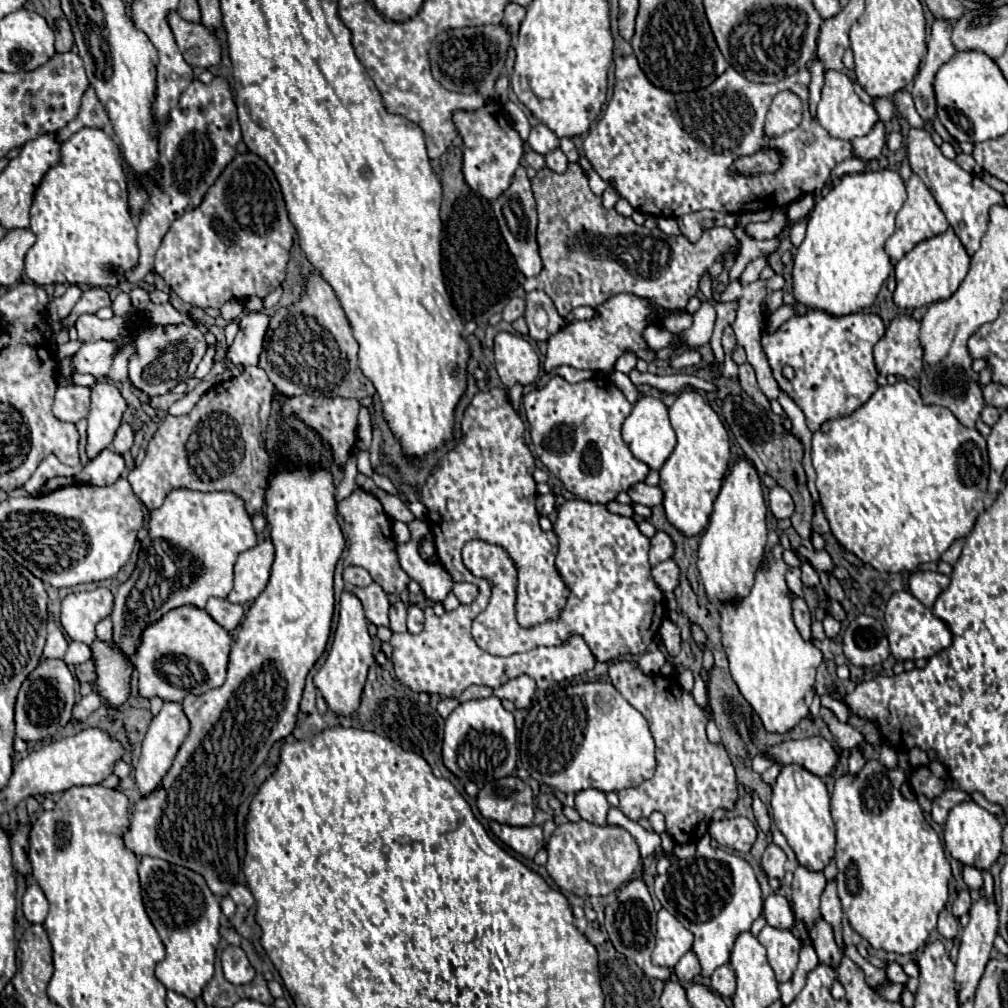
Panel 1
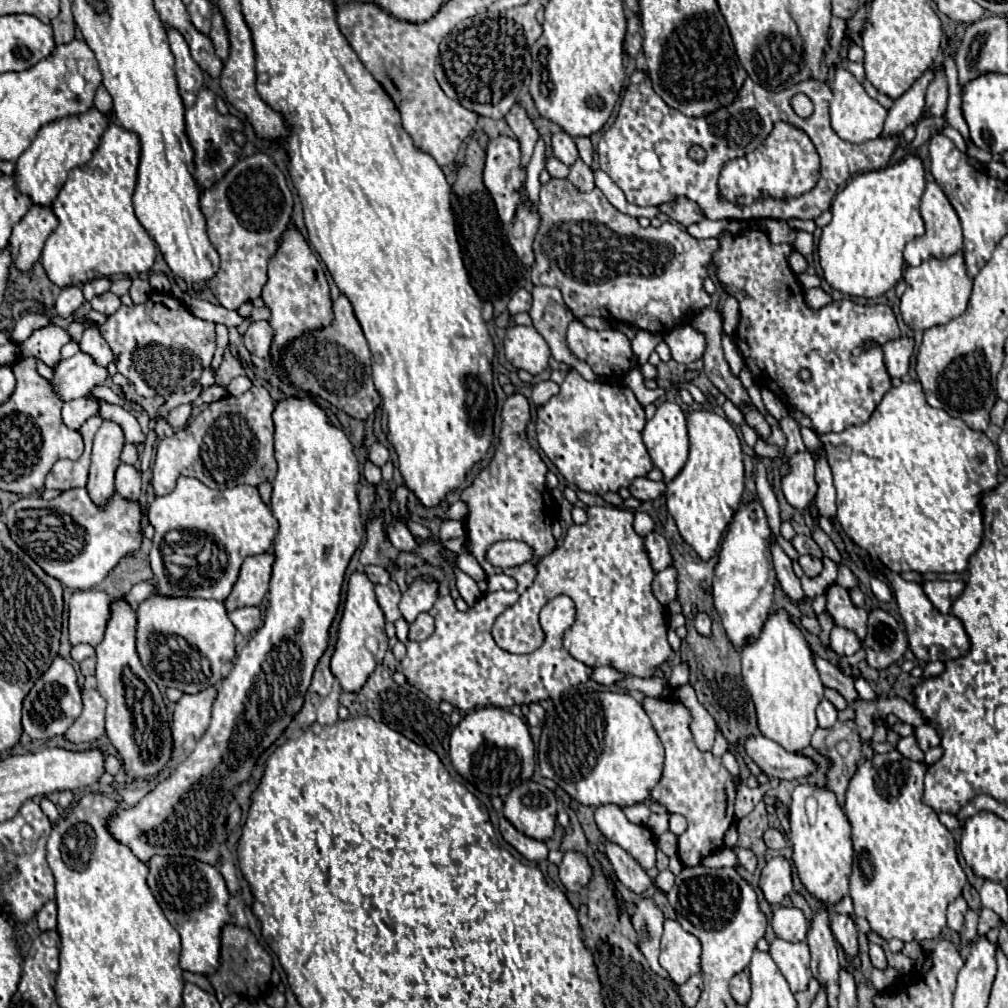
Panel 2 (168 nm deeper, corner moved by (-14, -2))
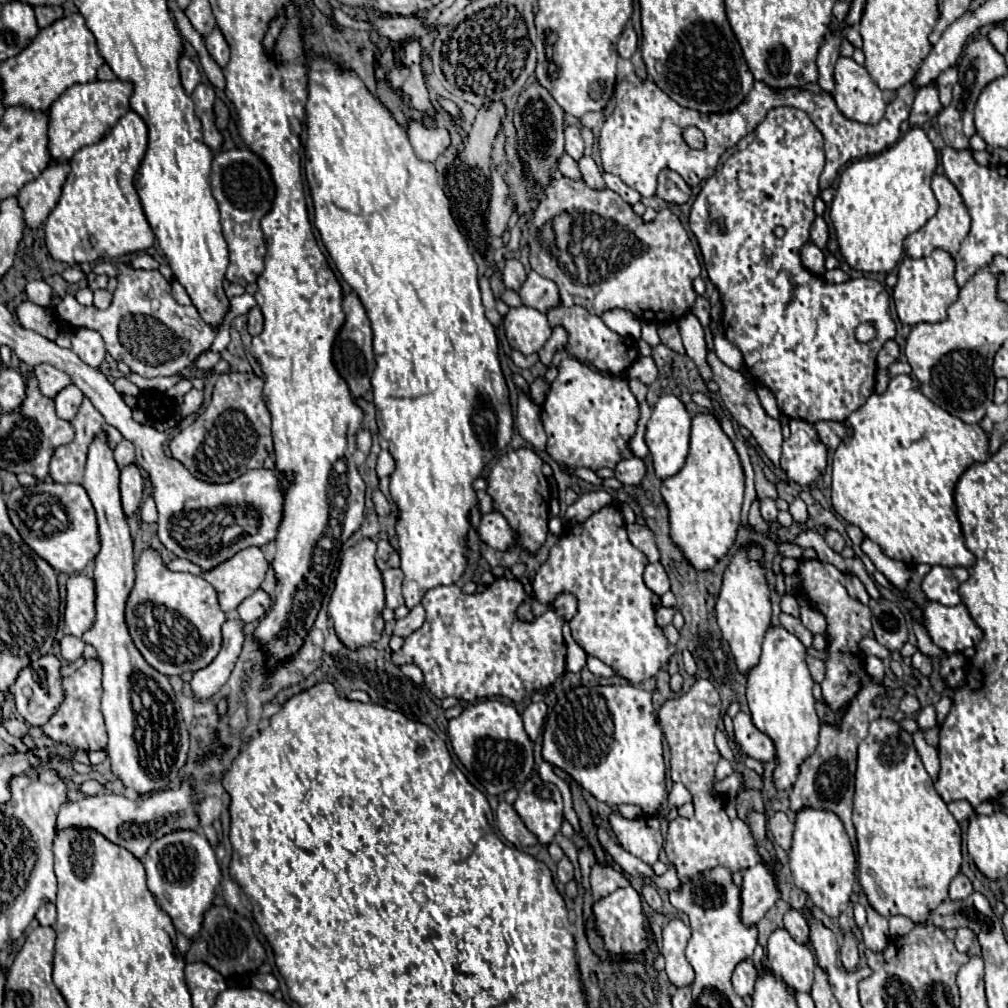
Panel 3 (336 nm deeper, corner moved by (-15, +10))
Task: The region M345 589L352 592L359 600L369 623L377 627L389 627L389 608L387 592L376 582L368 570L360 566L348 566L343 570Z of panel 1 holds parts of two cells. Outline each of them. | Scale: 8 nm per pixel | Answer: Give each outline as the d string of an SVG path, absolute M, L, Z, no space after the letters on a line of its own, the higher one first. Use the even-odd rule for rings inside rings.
M360 566L345 567L343 572L343 580L347 585L363 587L369 586L369 584L372 584L373 582L372 576L370 576L368 570L365 570Z
M373 581L369 586L363 587L346 584L345 589L362 601L369 623L375 624L377 627L389 627L389 608L391 604L388 602L387 592L384 592L381 586Z

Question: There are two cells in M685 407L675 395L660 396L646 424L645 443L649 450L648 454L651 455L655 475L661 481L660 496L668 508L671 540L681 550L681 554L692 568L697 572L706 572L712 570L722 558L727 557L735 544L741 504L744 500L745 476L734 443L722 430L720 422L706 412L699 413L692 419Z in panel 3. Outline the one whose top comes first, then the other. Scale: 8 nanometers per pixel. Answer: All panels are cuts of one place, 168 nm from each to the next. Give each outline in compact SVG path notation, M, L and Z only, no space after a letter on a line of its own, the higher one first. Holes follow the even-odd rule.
M664 394L654 404L651 417L647 421L645 443L649 450L648 454L651 455L655 475L660 481L680 472L689 454L692 417L685 407L677 396Z
M703 412L692 419L691 432L689 432L689 454L680 472L660 483L660 496L668 508L669 534L671 540L681 550L685 560L695 568L697 572L712 570L718 562L728 556L740 524L741 504L745 491L745 476L739 454L734 448L733 441L722 430L720 422L717 422L711 414Z

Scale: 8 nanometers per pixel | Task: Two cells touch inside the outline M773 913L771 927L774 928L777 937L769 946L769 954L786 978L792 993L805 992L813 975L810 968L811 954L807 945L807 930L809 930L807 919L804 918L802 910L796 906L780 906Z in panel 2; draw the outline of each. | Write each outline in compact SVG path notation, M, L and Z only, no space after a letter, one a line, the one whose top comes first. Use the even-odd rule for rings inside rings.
M780 906L773 913L771 927L777 937L788 942L807 941L809 925L800 908Z
M776 937L769 947L769 954L786 978L792 993L805 992L813 975L807 941L788 942Z

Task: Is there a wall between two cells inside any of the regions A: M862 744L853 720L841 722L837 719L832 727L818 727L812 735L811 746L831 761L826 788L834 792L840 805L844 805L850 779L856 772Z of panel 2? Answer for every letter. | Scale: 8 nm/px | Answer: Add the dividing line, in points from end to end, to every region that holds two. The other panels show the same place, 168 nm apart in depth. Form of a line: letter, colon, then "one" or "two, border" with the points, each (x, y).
A: one

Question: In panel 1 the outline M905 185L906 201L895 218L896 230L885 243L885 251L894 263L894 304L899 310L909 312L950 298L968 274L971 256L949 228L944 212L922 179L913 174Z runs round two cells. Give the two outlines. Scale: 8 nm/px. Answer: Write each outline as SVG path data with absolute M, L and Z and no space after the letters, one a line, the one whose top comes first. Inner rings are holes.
M913 174L909 180L905 181L905 185L907 197L895 218L896 230L885 243L885 251L893 263L900 261L907 252L912 251L920 242L944 234L949 230L949 223L944 212L940 210L932 192L924 185L922 179L917 174Z
M952 228L944 234L920 242L893 265L896 278L896 289L893 292L894 304L899 310L909 312L950 298L968 274L970 260L971 256Z

